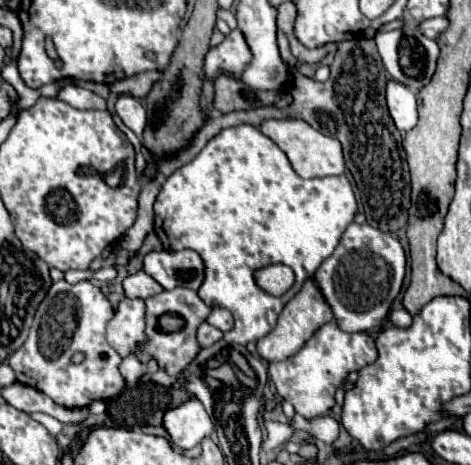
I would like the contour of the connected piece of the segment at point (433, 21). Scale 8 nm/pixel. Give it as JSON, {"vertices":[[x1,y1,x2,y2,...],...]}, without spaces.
{"vertices":[[442,16,442,18,430,18,430,20,424,20,424,22,420,22,420,26,418,26,418,30,426,36,426,38,432,38,432,40,436,40,438,38,438,34,442,32,442,30,446,30,446,18]]}

